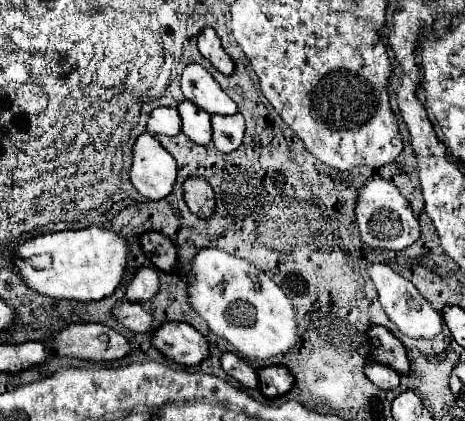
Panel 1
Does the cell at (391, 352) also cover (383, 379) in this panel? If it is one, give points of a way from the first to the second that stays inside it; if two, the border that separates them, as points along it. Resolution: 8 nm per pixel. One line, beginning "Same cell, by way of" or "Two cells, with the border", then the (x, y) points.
Two cells, with the border (371, 360), (373, 362), (378, 362), (393, 367), (394, 371), (397, 371), (399, 374), (402, 375)

